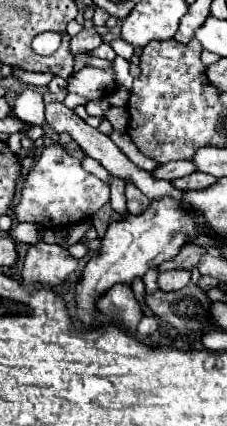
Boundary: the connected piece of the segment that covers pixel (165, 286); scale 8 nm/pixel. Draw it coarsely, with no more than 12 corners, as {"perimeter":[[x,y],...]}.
{"perimeter":[[189,270],[159,272],[159,290],[177,292],[191,280]]}

